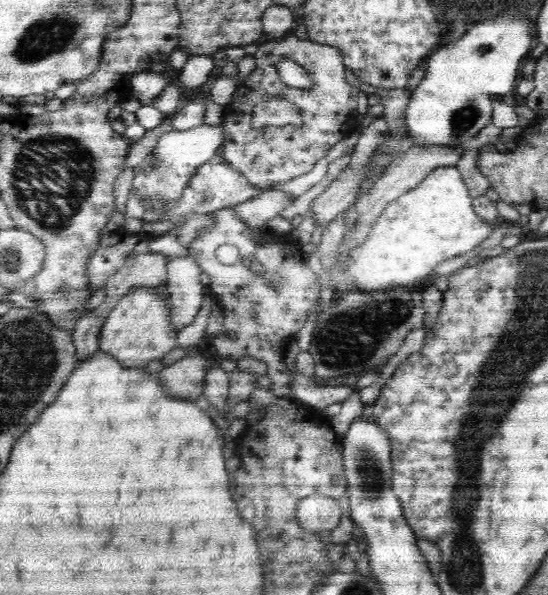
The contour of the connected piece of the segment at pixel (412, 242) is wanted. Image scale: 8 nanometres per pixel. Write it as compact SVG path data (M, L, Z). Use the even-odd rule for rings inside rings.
M457 166L435 167L415 188L387 203L374 220L366 239L347 259L347 273L358 290L379 290L399 284L424 284L433 276L435 267L443 261L465 254L490 236L499 223L485 222L474 211L472 196Z

